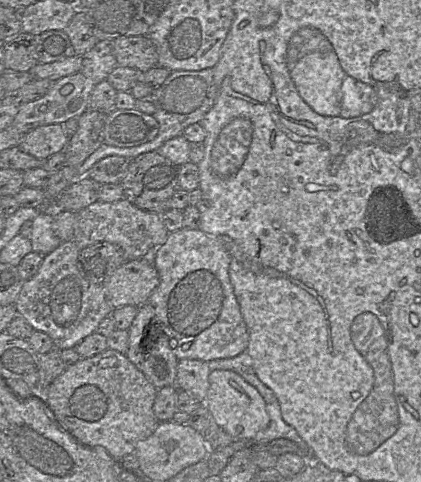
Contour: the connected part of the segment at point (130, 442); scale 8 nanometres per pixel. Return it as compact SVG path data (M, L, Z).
M107 349L93 357L81 358L59 375L44 391L55 423L79 443L88 447L103 447L115 460L134 453L136 444L149 437L159 421L153 412L155 388L126 354Z

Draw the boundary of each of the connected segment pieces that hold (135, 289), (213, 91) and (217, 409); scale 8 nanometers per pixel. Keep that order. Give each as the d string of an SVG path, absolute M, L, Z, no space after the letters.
M144 259L126 261L102 283L106 298L114 308L145 304L158 284L154 264Z
M206 68L196 71L171 71L163 84L153 90L149 98L155 107L155 111L152 116L156 119L159 125L156 137L149 142L133 147L117 147L102 143L77 168L77 178L86 176L89 169L97 161L107 156L118 155L127 159L132 159L139 154L156 151L168 140L182 135L184 129L189 125L200 122L216 102L217 89L214 84L213 70L212 68Z
M212 370L208 375L209 387L204 404L217 425L234 439L252 439L269 424L265 401L258 390L231 370Z

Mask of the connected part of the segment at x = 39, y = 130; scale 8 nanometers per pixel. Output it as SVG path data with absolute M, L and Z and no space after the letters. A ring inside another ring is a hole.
M61 124L41 125L25 133L18 147L39 160L46 160L64 151L68 138Z

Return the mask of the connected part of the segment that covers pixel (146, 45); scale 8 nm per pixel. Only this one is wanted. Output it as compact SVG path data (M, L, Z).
M147 35L118 37L112 41L118 66L145 72L158 66L158 53Z

